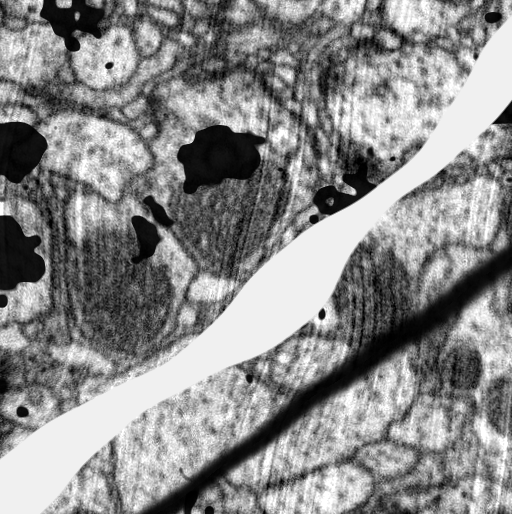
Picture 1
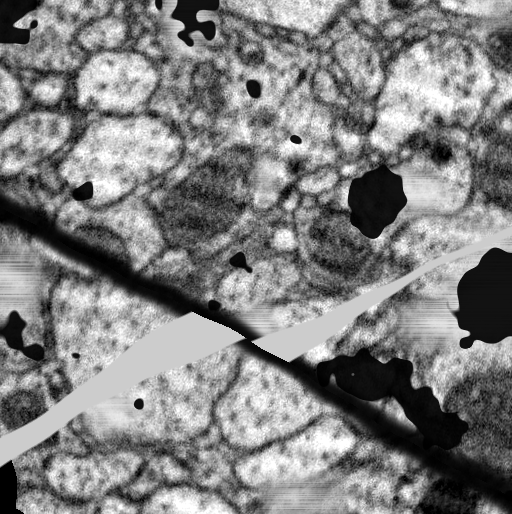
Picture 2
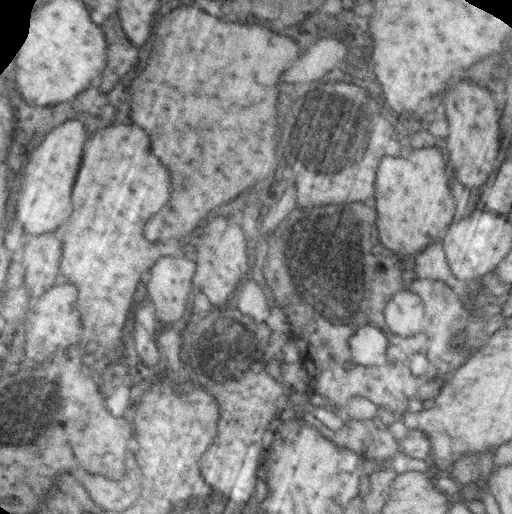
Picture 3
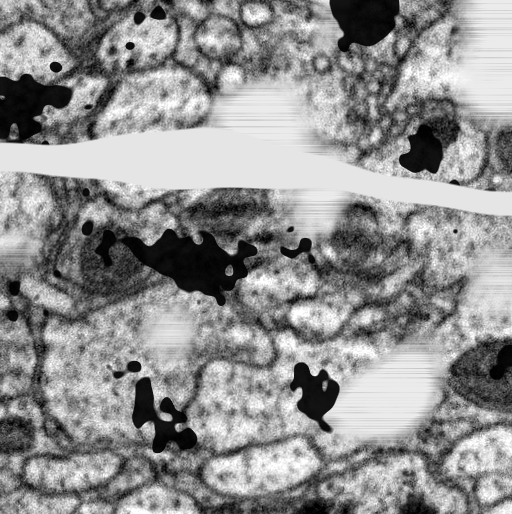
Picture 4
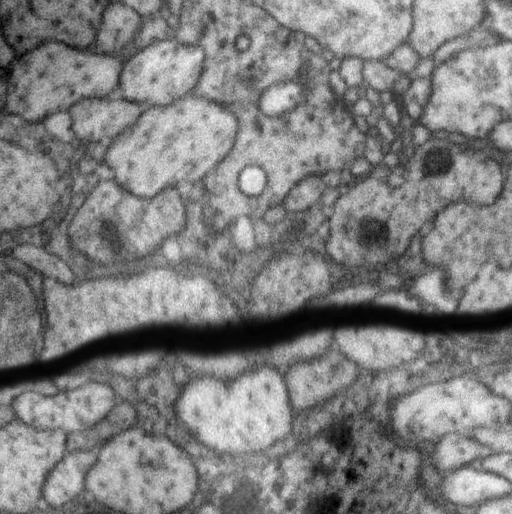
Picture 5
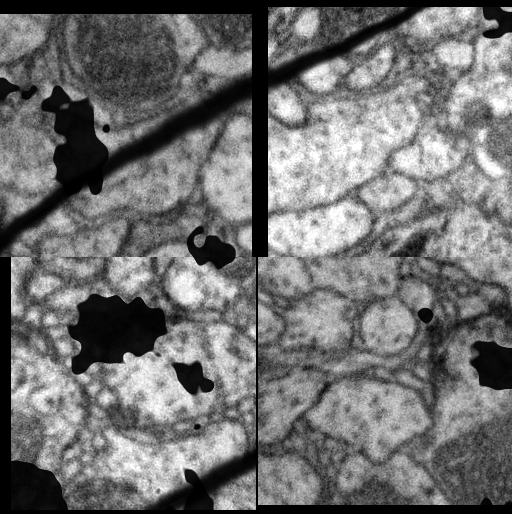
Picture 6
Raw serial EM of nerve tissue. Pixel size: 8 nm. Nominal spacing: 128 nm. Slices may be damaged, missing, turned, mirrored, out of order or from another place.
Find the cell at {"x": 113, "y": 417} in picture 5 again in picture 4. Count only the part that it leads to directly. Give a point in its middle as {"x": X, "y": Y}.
{"x": 139, "y": 471}

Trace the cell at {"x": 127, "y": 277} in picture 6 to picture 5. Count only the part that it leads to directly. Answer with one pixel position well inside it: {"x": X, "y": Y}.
{"x": 449, "y": 7}

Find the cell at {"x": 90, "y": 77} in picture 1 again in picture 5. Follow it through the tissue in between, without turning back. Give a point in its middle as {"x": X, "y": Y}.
{"x": 163, "y": 73}

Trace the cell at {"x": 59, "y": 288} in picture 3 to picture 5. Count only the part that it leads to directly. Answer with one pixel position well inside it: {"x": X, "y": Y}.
{"x": 393, "y": 335}

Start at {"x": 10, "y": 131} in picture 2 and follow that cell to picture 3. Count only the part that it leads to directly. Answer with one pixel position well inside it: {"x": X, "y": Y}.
{"x": 471, "y": 145}

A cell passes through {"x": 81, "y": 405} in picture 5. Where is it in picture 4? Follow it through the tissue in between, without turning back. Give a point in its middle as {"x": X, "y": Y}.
{"x": 85, "y": 470}

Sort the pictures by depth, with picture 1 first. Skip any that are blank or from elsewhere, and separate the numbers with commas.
1, 6, 3, 2, 4, 5

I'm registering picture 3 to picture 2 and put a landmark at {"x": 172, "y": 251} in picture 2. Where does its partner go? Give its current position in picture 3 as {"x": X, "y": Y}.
{"x": 303, "y": 210}

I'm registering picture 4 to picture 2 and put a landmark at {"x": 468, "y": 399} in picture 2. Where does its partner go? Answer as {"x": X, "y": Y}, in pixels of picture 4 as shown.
{"x": 477, "y": 370}

